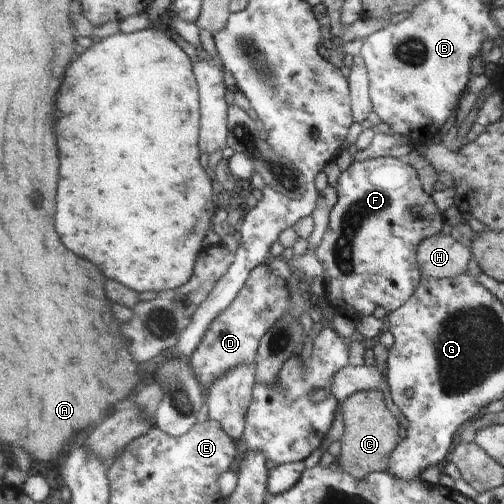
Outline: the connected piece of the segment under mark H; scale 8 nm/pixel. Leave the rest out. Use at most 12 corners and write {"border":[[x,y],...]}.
{"border":[[450,235],[419,244],[421,276],[466,273],[470,248]]}

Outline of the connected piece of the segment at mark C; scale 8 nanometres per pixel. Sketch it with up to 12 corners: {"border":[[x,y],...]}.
{"border":[[378,389],[341,406],[336,463],[356,479],[387,472],[404,424]]}

